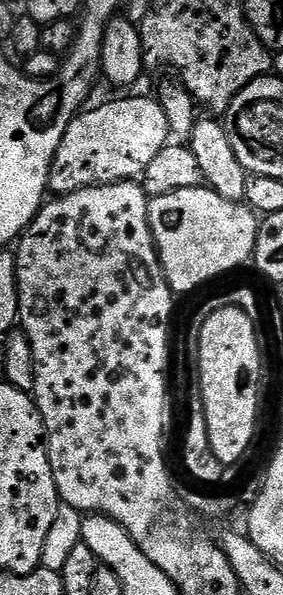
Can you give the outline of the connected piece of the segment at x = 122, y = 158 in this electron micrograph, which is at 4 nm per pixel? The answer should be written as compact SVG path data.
M155 97L116 98L113 102L104 102L93 110L87 110L76 115L76 119L66 128L66 136L62 136L62 144L58 144L58 152L54 156L48 177L48 189L53 195L139 179L146 172L146 167L154 161L154 156L158 156L158 152L169 145L170 124L166 124L166 112L162 112Z

